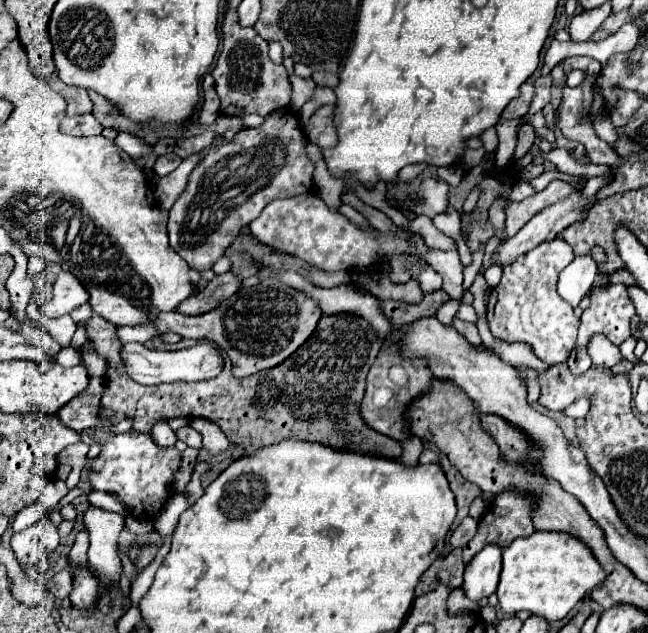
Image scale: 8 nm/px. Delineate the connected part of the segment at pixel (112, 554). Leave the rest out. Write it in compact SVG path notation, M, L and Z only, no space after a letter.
M90 504L84 512L84 528L90 538L88 564L96 570L96 578L106 592L116 590L122 574L118 556L118 536L124 530L124 516Z

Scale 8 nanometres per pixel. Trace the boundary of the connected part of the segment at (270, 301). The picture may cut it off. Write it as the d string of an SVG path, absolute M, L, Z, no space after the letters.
M270 278L260 282L258 286L236 292L232 298L224 300L220 306L216 306L208 314L198 314L198 316L188 316L180 312L160 314L154 324L120 326L118 338L122 344L126 342L144 344L146 340L150 340L152 336L160 332L176 332L182 338L208 340L208 342L214 342L218 348L222 348L230 356L232 374L236 378L244 378L284 362L316 330L320 316L322 316L322 310L314 300Z

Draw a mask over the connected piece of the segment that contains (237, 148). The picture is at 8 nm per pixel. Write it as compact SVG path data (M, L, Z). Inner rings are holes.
M294 112L282 120L266 118L258 128L246 128L232 142L214 146L192 170L184 194L170 208L170 246L192 270L210 270L240 228L248 226L262 208L276 198L290 198L312 190L314 164L304 150L304 132Z

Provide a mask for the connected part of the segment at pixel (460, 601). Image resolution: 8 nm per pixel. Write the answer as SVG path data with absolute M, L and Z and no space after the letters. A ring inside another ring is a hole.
M461 588L454 589L447 599L448 614L460 614L460 612L479 613L480 606L477 602L468 600Z

